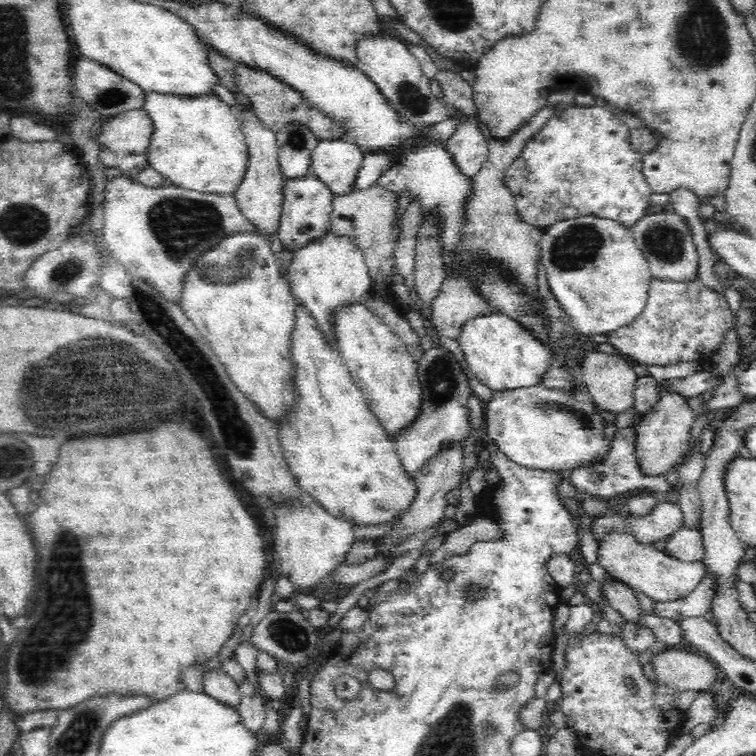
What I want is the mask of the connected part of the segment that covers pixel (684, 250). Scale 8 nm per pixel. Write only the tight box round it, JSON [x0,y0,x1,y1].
[631,212,699,282]

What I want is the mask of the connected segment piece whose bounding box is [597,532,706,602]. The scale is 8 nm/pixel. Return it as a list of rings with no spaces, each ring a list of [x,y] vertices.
[[[609,533],[598,544],[597,562],[613,578],[625,582],[633,591],[643,592],[654,601],[670,602],[686,598],[704,580],[706,567],[702,560],[681,561],[652,545],[640,544],[627,533]]]

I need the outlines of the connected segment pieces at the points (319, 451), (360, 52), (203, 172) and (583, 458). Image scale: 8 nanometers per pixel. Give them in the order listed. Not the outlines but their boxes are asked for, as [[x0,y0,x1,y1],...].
[[278,301,418,526],[356,36,450,125],[143,92,249,194],[483,384,612,473]]

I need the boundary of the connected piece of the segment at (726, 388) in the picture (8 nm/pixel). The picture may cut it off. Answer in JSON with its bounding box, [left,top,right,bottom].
[700,360,751,414]

